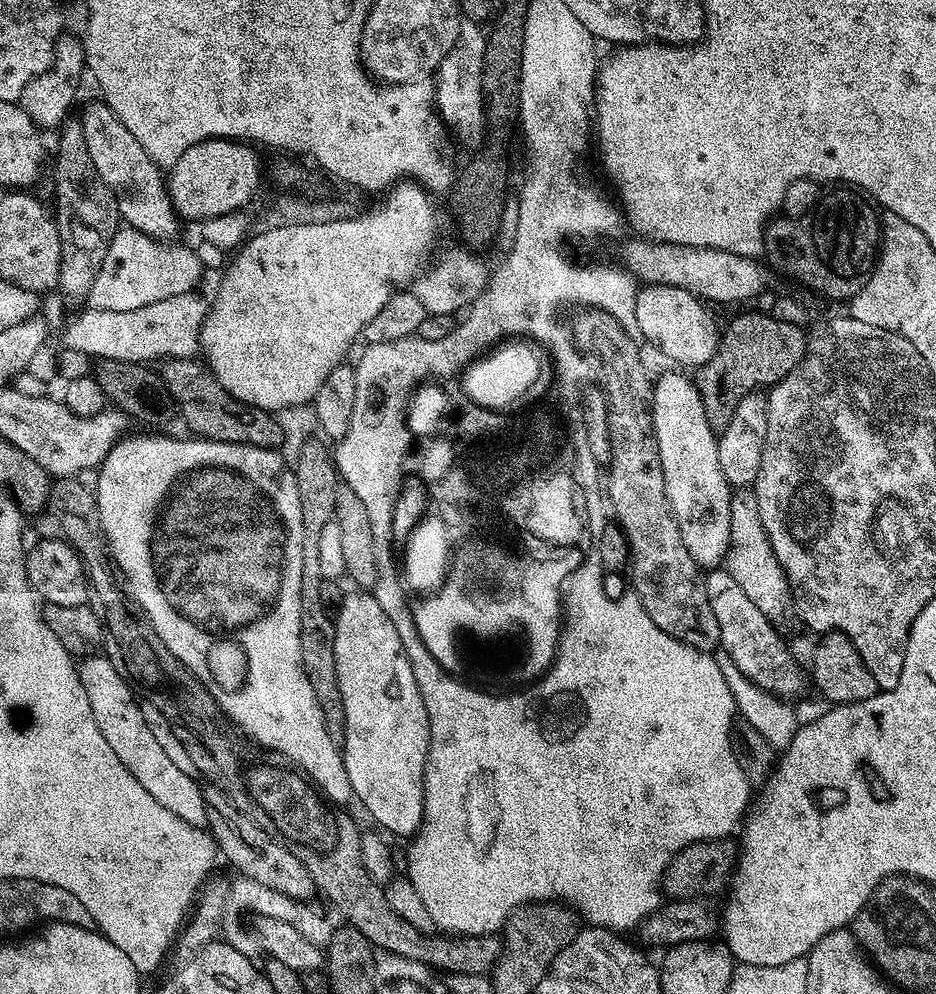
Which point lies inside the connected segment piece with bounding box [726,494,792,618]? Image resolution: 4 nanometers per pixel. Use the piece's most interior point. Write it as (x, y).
(750, 561)

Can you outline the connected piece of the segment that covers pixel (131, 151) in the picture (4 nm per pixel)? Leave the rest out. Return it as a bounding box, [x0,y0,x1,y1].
[78,102,182,242]

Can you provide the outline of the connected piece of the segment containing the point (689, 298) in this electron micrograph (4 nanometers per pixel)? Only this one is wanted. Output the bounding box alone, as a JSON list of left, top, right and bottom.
[634,284,721,370]

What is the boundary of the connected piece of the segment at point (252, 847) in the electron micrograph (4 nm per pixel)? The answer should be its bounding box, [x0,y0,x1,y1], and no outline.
[204,786,317,900]

